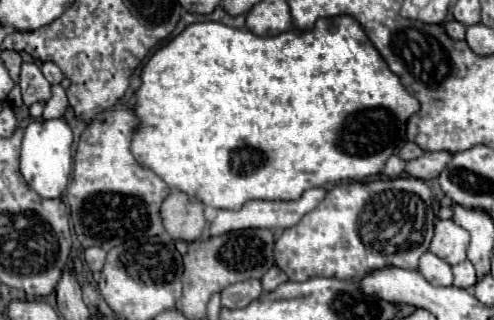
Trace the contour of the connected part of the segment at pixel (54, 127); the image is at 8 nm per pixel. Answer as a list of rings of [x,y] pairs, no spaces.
[[[33,121],[27,125],[21,145],[21,175],[45,199],[59,199],[65,193],[71,173],[71,143],[73,135],[65,121]]]

